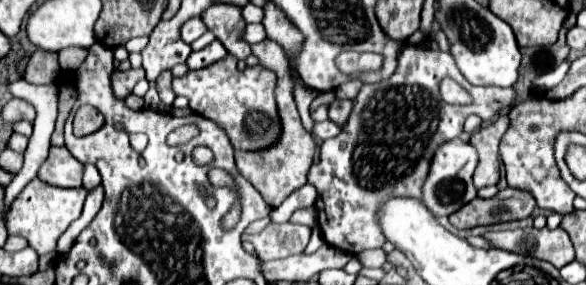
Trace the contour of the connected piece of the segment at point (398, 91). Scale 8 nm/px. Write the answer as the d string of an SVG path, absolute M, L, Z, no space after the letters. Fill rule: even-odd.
M406 45L398 57L398 69L396 73L380 81L376 85L364 85L354 99L354 111L348 123L342 127L342 133L334 139L326 139L320 147L320 159L312 165L308 173L308 183L316 187L318 199L316 199L316 211L318 211L318 227L332 247L338 247L340 251L346 251L350 255L358 255L366 249L376 249L386 243L386 237L378 229L378 211L382 205L394 197L412 197L422 199L422 183L426 181L430 159L434 157L434 151L456 137L460 137L464 121L468 115L478 115L482 121L490 121L494 115L500 115L502 109L508 109L514 105L518 93L516 89L502 89L502 87L474 87L472 83L466 83L462 73L458 71L454 57L450 53L426 49L420 45ZM450 77L458 81L472 97L472 105L448 105L440 99L438 83Z

